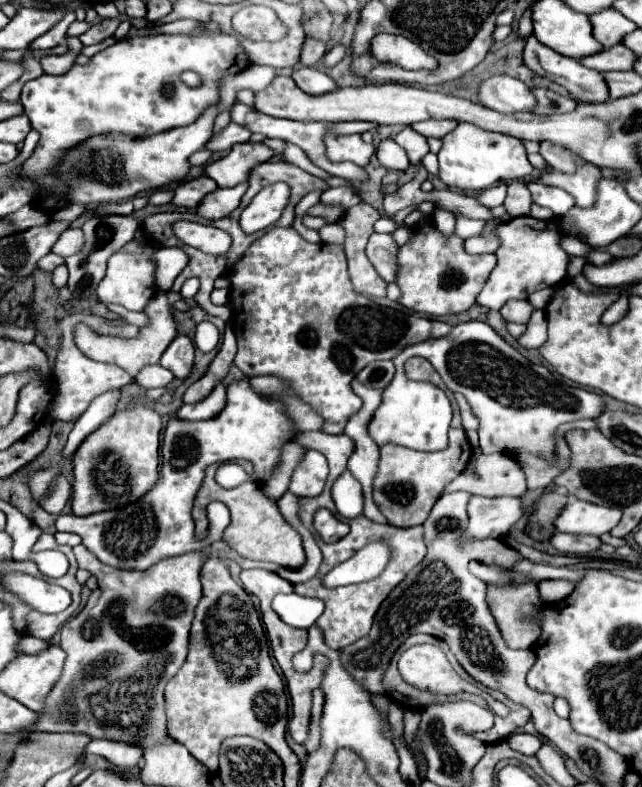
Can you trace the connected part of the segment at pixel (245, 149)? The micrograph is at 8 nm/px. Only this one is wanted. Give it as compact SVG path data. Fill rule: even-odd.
M261 142L235 144L225 158L207 164L205 174L213 178L219 186L237 186L239 182L247 180L253 166L267 162L273 156L275 156L275 150L267 148Z

